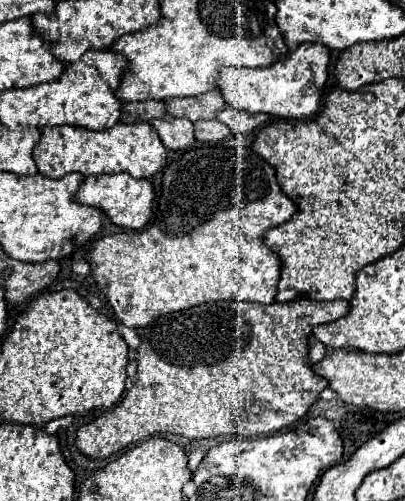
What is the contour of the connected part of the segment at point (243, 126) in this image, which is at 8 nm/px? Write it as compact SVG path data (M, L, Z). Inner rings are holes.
M227 106L225 110L221 110L217 114L217 120L227 124L233 132L241 132L241 134L249 134L253 130L259 130L261 126L265 126L269 122L271 116L267 114L251 114L251 112L241 112L235 110L231 106Z

